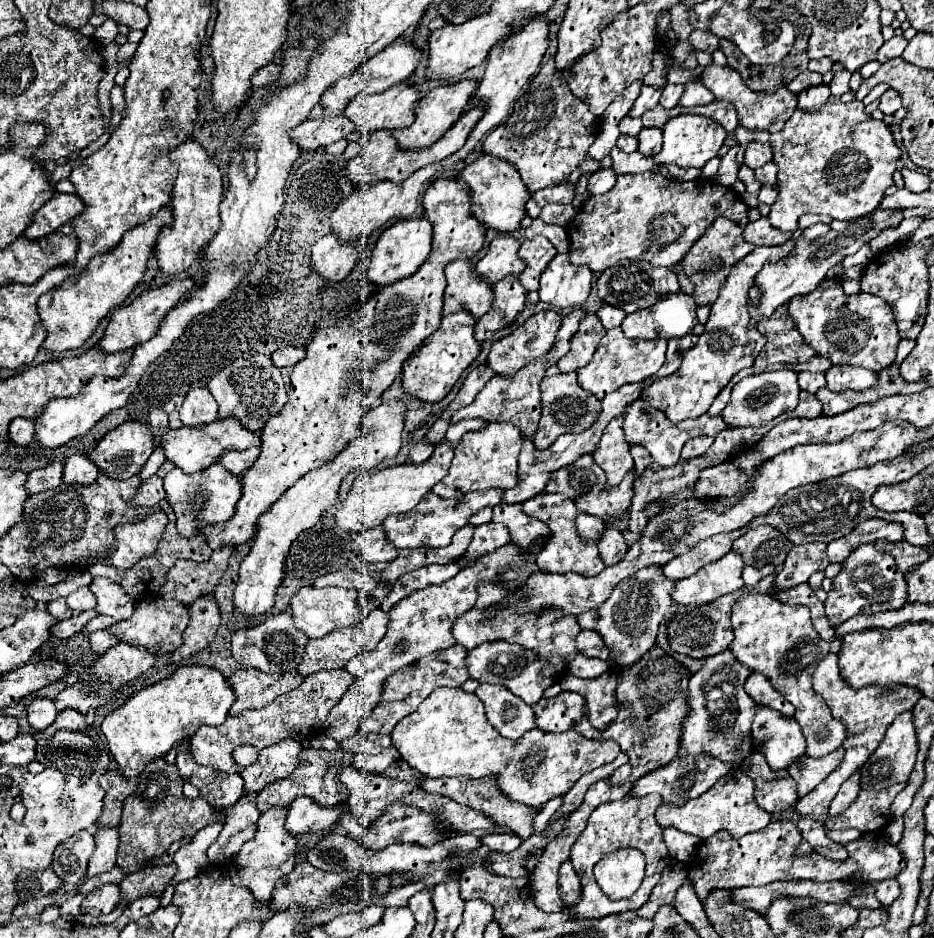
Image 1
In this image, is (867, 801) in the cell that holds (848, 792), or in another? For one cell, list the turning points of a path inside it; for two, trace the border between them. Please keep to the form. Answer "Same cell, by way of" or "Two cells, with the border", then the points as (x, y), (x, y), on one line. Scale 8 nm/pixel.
Two cells, with the border (827, 816), (835, 816), (843, 813), (845, 809), (849, 808), (849, 805), (853, 804), (853, 801), (856, 801), (858, 794), (862, 790)

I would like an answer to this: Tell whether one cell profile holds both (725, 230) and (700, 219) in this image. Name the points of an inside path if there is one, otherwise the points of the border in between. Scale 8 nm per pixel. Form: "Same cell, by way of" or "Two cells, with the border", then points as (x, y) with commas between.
Two cells, with the border (680, 264), (685, 253), (689, 252), (690, 246), (693, 246), (693, 243), (700, 239), (719, 217), (726, 216), (726, 218), (744, 228)

